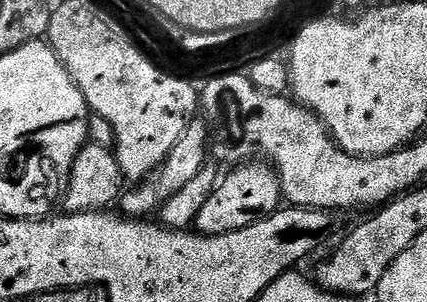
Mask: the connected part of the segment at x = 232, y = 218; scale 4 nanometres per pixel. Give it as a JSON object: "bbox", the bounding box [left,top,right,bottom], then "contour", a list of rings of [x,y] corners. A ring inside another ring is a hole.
{"bbox":[194,161,281,235],"contour":[[[248,161],[237,166],[228,176],[219,180],[210,201],[202,205],[202,213],[198,213],[194,227],[202,235],[225,235],[238,229],[246,229],[259,219],[281,210],[280,176],[269,164],[263,161]]]}

